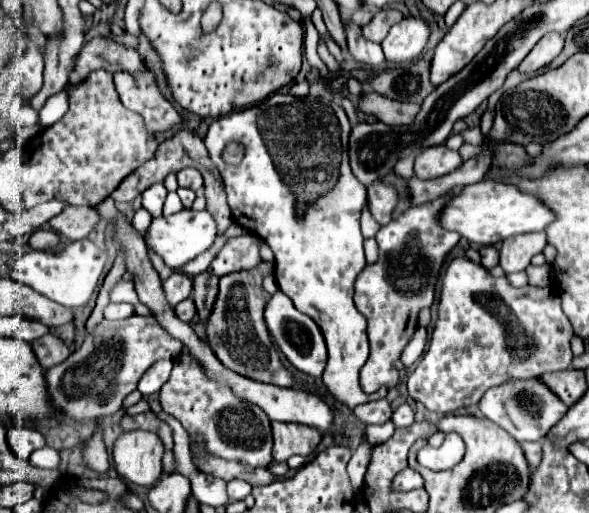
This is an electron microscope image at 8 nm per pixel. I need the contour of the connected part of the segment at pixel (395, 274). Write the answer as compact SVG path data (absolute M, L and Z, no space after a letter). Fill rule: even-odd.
M452 189L440 195L436 201L410 207L398 219L390 221L376 233L380 259L374 265L366 265L364 273L358 275L354 285L354 303L358 311L368 319L370 357L360 371L360 387L364 387L366 393L374 393L382 385L392 387L398 383L394 361L400 357L402 349L416 329L418 311L432 305L434 285L438 281L442 261L460 239L456 231L444 229L438 221L442 209L456 193L458 191Z

